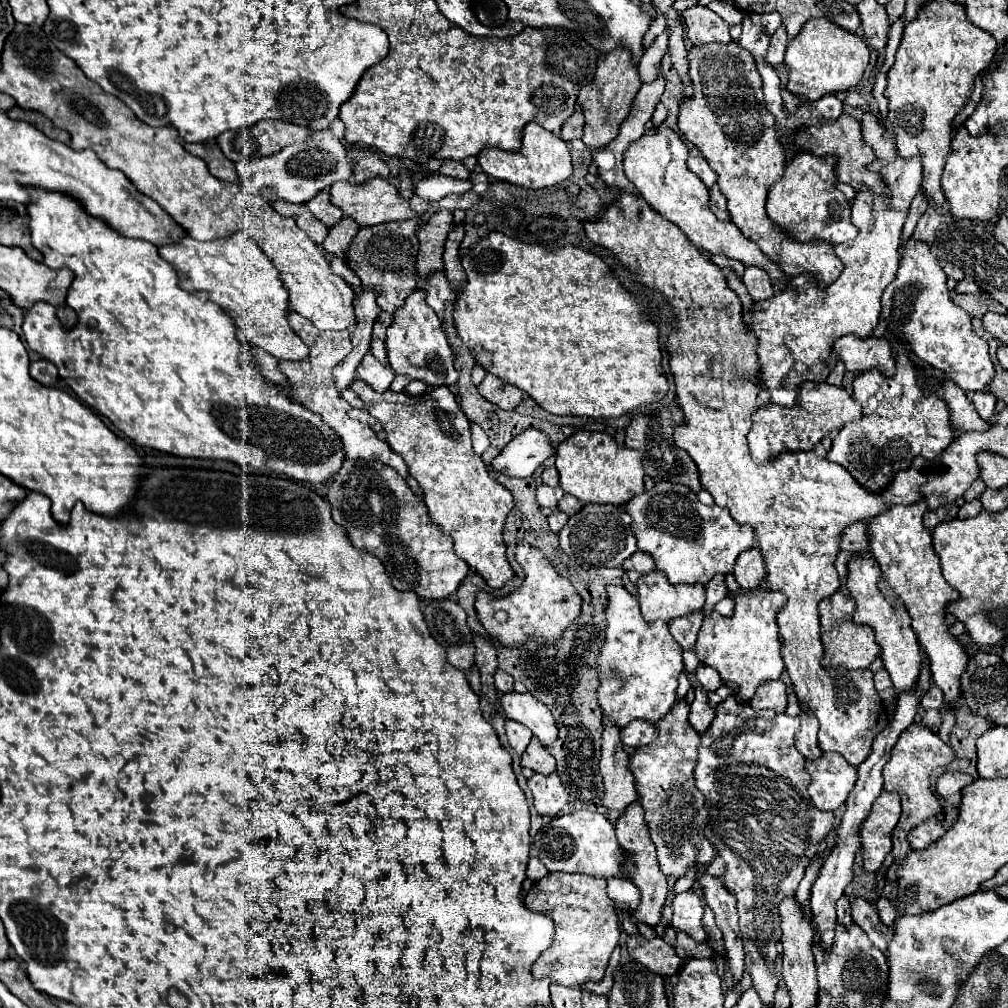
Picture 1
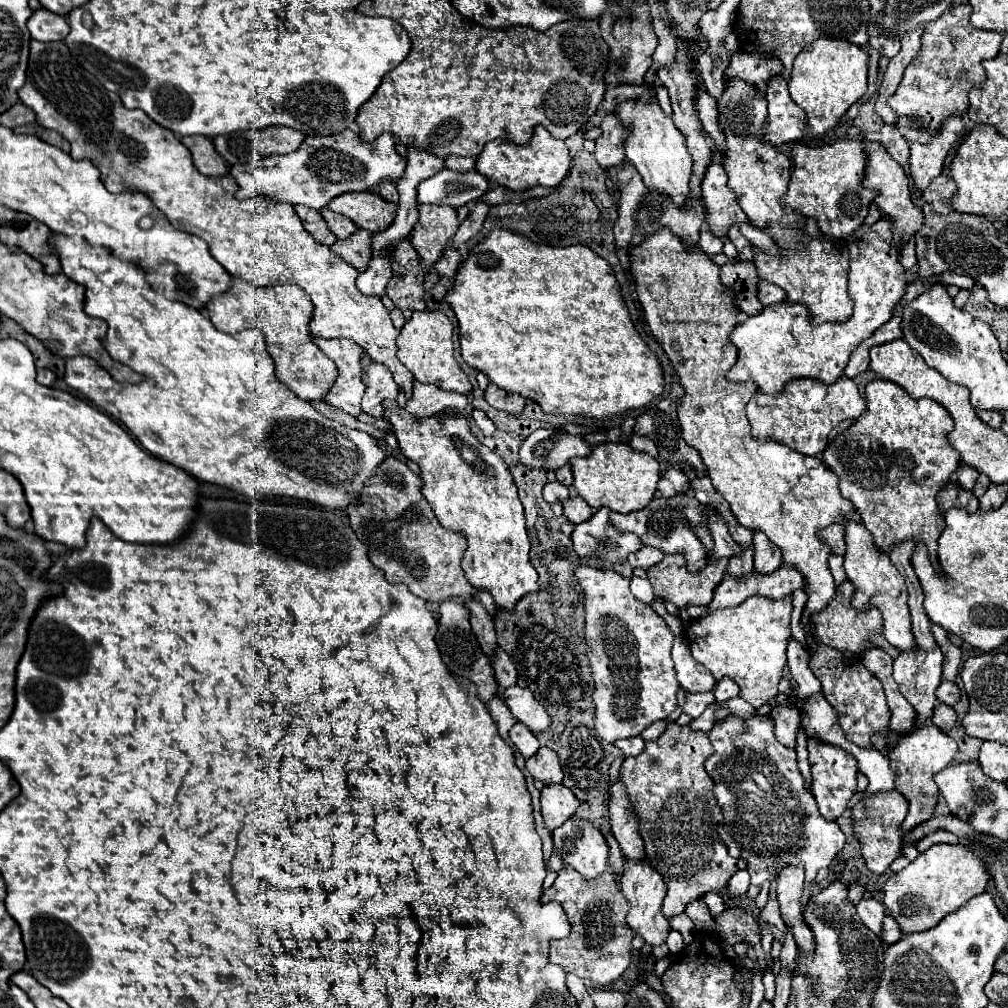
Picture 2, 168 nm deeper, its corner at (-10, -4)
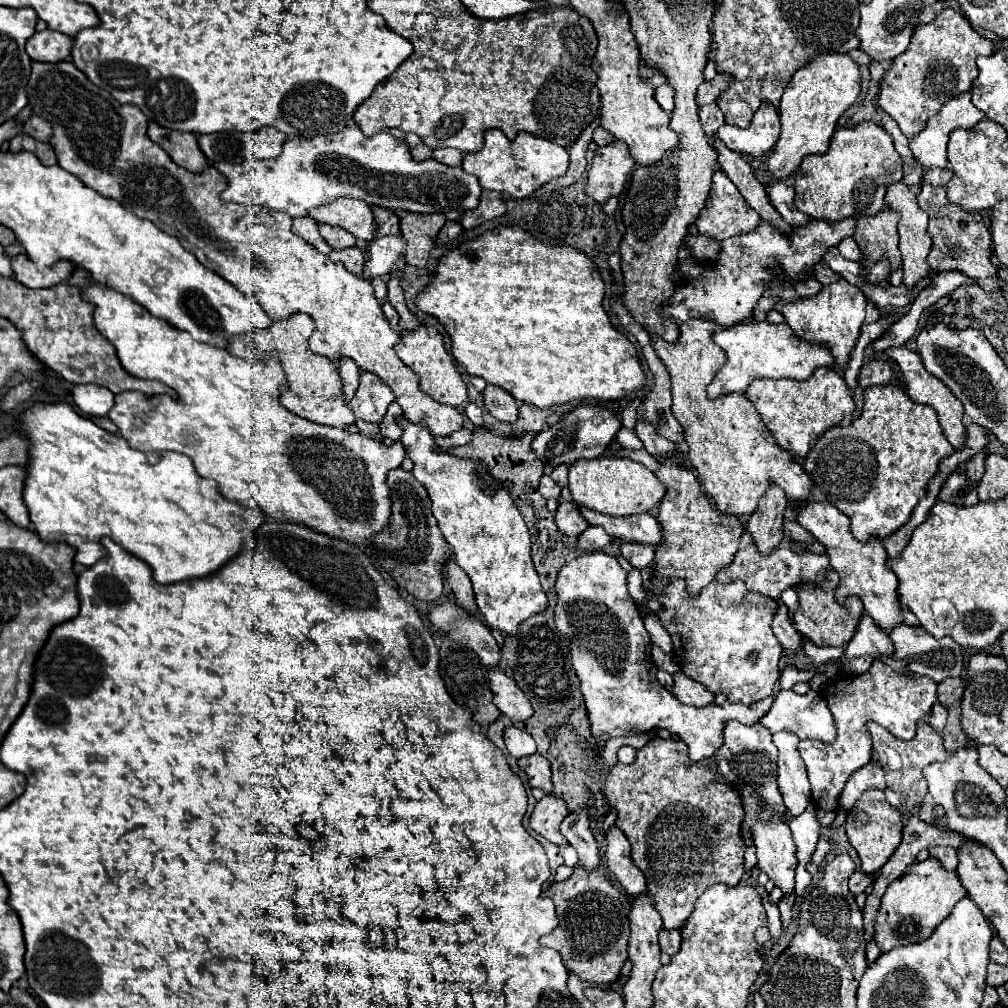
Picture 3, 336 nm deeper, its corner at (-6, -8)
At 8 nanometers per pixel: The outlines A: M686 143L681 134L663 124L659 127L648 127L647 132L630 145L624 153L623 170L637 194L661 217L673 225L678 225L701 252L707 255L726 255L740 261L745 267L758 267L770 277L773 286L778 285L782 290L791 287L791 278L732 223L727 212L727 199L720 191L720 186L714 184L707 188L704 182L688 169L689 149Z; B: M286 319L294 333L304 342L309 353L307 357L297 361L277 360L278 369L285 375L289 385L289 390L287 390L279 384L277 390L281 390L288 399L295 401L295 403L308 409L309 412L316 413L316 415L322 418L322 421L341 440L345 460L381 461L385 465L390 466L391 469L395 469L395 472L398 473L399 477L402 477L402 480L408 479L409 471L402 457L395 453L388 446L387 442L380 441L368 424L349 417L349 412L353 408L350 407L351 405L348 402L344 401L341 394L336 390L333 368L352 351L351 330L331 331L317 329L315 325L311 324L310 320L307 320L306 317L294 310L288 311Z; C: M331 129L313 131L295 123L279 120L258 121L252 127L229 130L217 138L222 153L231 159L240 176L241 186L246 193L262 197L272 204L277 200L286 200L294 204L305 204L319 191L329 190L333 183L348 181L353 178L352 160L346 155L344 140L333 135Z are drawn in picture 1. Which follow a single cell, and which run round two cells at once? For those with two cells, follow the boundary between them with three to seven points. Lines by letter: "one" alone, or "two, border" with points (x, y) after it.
A: two, border (709, 188), (708, 207), (721, 220), (730, 220)
B: one
C: two, border (313, 132), (303, 141), (288, 144), (274, 154), (246, 158), (234, 163)

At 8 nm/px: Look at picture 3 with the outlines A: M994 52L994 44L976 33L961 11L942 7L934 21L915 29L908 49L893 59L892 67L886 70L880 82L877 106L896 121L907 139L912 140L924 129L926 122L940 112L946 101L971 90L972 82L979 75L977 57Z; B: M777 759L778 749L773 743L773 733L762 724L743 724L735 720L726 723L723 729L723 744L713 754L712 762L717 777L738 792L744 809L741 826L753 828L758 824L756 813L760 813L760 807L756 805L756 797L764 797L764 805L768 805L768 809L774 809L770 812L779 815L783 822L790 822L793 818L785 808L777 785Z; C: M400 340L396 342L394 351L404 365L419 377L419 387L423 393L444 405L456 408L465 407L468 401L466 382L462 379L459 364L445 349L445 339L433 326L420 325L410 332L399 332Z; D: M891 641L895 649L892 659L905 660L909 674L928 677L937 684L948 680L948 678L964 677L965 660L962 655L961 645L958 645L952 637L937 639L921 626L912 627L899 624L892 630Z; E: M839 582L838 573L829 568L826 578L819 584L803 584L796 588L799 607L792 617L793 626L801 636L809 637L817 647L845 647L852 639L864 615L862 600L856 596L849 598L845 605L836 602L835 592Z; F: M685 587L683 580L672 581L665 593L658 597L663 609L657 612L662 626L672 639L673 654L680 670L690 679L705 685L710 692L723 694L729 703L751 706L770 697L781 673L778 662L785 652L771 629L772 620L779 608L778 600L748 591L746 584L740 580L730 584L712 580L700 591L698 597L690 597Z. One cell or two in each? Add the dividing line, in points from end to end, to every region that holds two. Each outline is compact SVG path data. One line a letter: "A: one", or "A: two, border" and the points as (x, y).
A: one
B: one
C: one
D: one
E: one
F: one

